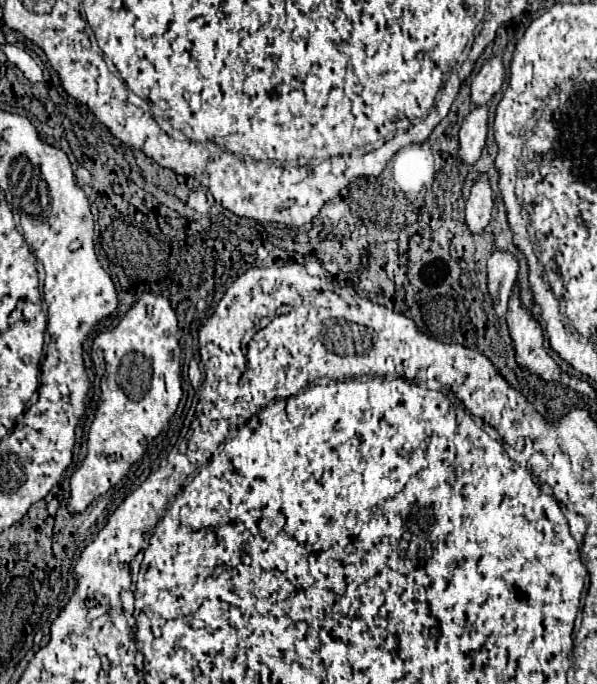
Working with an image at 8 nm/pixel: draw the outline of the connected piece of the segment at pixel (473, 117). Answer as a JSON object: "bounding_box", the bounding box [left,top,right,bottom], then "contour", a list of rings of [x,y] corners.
{"bounding_box":[458,107,488,165],"contour":[[[486,107],[474,109],[460,127],[460,149],[458,159],[466,165],[472,165],[480,159],[480,153],[486,145],[486,133],[488,133],[488,111]]]}

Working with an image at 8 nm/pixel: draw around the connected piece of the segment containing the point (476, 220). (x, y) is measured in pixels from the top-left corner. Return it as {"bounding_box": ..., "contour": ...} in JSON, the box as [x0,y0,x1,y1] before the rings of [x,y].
{"bounding_box":[466,177,492,235],"contour":[[[480,177],[466,201],[466,225],[472,235],[480,235],[484,227],[490,223],[490,211],[492,211],[492,191],[488,185],[488,177]]]}

